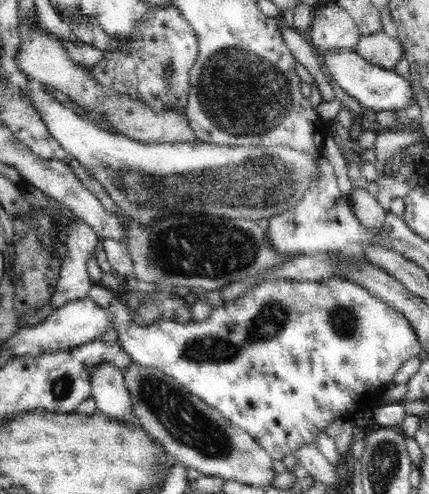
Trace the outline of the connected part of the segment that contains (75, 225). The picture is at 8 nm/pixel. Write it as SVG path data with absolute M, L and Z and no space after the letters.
M64 221L68 231L67 251L60 268L54 293L48 302L51 310L61 308L71 300L89 296L89 288L95 283L87 271L87 260L95 253L99 235L85 222Z

